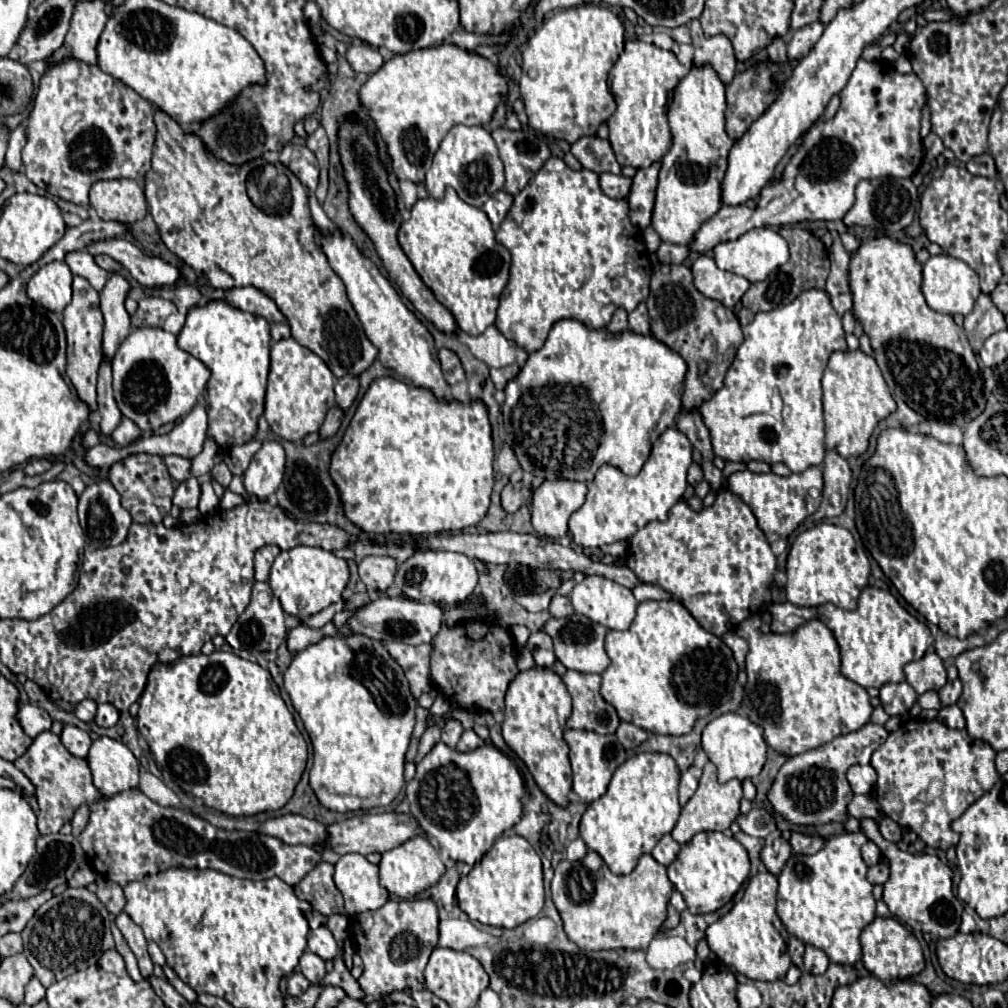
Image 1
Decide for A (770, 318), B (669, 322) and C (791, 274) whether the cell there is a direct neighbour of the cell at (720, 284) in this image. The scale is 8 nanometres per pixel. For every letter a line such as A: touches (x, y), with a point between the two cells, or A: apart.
A: apart
B: touches (704, 294)
C: touches (745, 291)

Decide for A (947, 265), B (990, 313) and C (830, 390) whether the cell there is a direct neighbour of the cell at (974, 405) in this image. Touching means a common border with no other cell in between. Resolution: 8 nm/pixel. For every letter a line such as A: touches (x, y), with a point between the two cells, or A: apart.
A: touches (926, 300)
B: touches (968, 340)
C: touches (883, 377)

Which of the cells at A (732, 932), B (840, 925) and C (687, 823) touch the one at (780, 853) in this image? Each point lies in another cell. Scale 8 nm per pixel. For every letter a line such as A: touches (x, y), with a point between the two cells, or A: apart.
A: touches (769, 872)
B: touches (784, 865)
C: apart

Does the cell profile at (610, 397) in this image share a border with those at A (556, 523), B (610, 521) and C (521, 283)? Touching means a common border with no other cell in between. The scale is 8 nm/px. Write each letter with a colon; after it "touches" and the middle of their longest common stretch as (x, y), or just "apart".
A: touches (564, 479)
B: touches (642, 466)
C: touches (563, 319)

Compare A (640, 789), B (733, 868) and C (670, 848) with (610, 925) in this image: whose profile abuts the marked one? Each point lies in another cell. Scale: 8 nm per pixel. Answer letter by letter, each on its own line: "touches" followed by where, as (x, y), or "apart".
A: touches (610, 869)
B: touches (669, 879)
C: touches (657, 861)

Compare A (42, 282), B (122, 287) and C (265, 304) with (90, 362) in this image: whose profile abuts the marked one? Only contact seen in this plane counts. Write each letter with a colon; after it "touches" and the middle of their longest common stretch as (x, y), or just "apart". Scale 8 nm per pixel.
A: touches (71, 296)
B: touches (103, 326)
C: apart

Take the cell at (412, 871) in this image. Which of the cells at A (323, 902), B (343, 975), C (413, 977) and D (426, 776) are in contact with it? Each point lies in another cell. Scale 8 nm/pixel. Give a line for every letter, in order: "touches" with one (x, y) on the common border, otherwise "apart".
A: apart
B: apart
C: touches (403, 898)
D: touches (432, 842)

